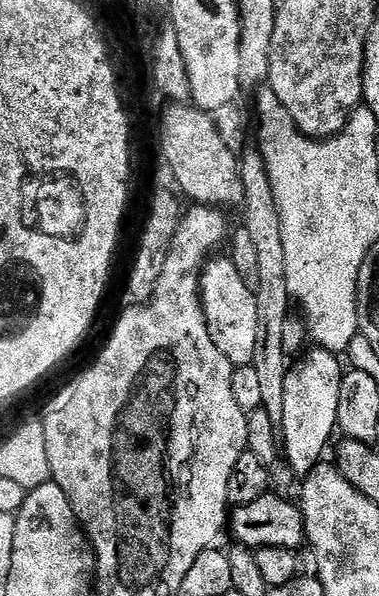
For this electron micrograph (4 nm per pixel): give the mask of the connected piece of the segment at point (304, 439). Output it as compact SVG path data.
M319 347L309 348L296 360L291 362L286 375L282 419L278 425L282 430L282 447L286 449L289 467L299 475L307 475L314 466L321 464L323 457L320 456L327 451L328 444L329 449L333 444L332 432L335 434L338 429L338 395L342 395L342 379L346 369L337 354Z

